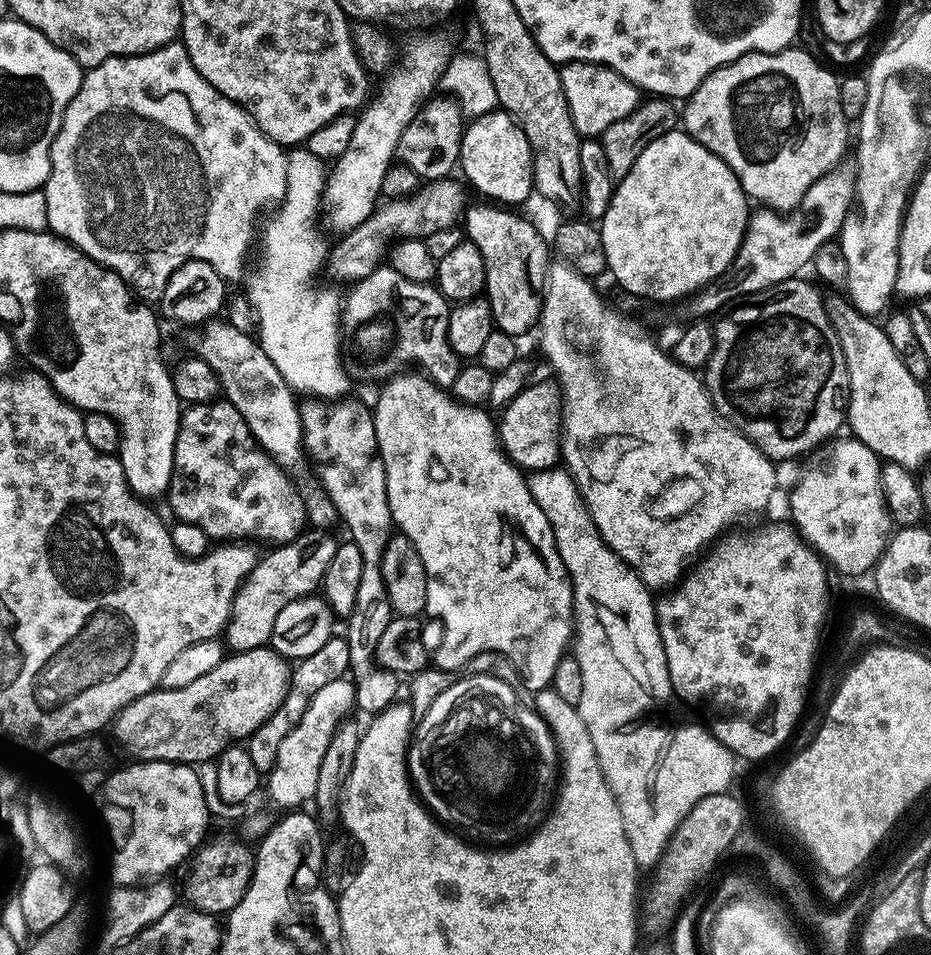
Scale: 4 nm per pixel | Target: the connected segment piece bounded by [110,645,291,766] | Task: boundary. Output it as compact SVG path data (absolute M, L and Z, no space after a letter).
M270 646L234 652L210 674L177 688L159 687L142 698L125 704L115 718L110 732L132 755L133 761L161 760L199 766L215 761L224 749L247 739L270 718L288 693L291 680L287 660Z

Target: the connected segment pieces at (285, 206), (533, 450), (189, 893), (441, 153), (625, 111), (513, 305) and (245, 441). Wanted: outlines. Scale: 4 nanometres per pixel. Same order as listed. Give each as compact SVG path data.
M296 146L287 153L288 157L288 173L286 174L286 194L284 195L282 203L279 205L276 218L269 224L268 230L264 236L264 258L260 262L260 270L247 281L248 284L248 300L250 303L256 307L256 316L260 319L260 334L258 333L258 341L261 347L264 348L266 354L269 356L270 360L274 362L274 366L278 368L278 373L282 374L282 378L285 382L292 388L292 391L296 394L301 394L301 392L309 392L309 397L319 398L324 402L336 402L348 392L348 384L350 385L350 377L344 370L344 362L342 359L342 345L340 343L340 312L323 296L320 292L314 292L312 289L307 288L308 282L312 278L312 274L321 269L325 259L326 259L326 246L323 245L319 238L316 237L315 232L312 230L311 220L315 221L317 219L318 213L320 211L320 195L324 192L324 181L326 179L326 164L325 161L320 160L314 154L310 154L307 147Z
M529 383L498 416L498 444L509 460L529 473L542 472L557 467L561 459L562 401L555 383Z
M216 836L205 839L191 857L192 873L184 884L184 896L191 907L210 916L219 917L231 912L246 894L252 881L254 852L236 836Z
M429 99L421 107L410 126L402 130L402 138L398 138L396 147L396 160L408 171L418 174L424 182L442 180L453 175L460 158L460 143L466 127L466 117L455 101L436 99Z
M573 62L560 68L562 90L566 94L566 102L570 106L570 118L580 131L581 137L599 138L605 130L631 115L642 104L642 93L629 80L622 78L613 68L604 64L587 64Z
M488 202L480 203L484 204L467 205L462 228L471 244L478 246L486 266L484 292L492 311L493 325L508 336L521 338L537 327L540 318L544 282L548 279L550 244L540 237L539 230L530 221L515 216L512 213L515 211Z
M220 400L193 404L183 409L174 446L172 477L166 493L166 501L172 507L177 521L202 526L208 537L216 542L258 536L279 546L283 544L280 536L284 536L284 481L288 478L289 475L283 468L257 444L234 405Z

